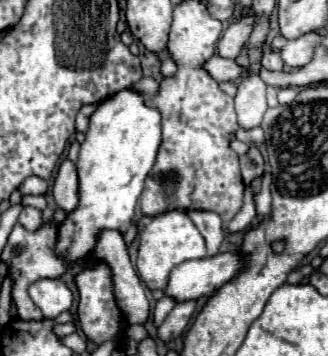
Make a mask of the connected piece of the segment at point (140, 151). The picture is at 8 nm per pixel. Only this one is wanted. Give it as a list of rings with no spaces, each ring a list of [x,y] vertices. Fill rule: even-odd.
[[[124,89],[102,101],[90,117],[90,129],[76,161],[78,207],[58,223],[56,251],[70,263],[88,259],[102,231],[122,229],[132,221],[144,179],[160,147],[160,113],[146,107],[144,99],[142,93]]]

